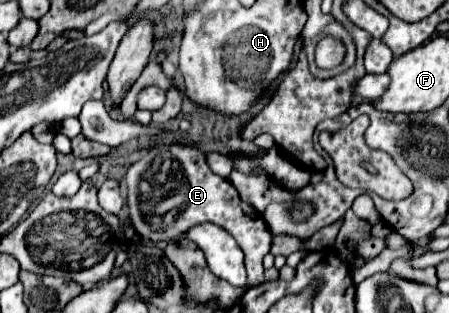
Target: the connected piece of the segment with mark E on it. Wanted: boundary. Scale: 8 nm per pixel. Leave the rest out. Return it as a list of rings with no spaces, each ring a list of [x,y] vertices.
[[[169,144],[165,148],[155,146],[143,152],[143,156],[127,170],[127,208],[135,230],[143,238],[155,242],[185,234],[191,226],[203,222],[213,222],[225,228],[245,252],[249,286],[259,286],[265,282],[263,256],[269,252],[271,244],[271,234],[265,220],[257,214],[257,210],[253,210],[253,206],[241,202],[229,180],[209,170],[203,152],[183,144]]]

